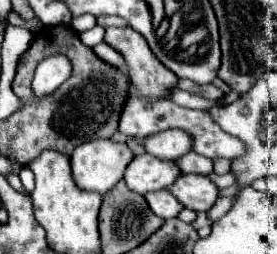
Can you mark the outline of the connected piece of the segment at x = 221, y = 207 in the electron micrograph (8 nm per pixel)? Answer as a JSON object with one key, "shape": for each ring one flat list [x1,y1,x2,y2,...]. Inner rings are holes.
{"shape":[[220,197,220,199,214,203,214,207,208,211,210,219,212,219,212,221,220,219,232,205,234,205,234,197]]}

